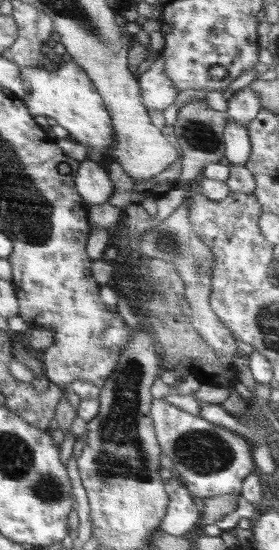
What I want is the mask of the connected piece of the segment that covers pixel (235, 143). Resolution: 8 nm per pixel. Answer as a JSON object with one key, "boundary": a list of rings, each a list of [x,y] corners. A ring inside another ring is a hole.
{"boundary":[[[227,121],[223,137],[225,162],[229,166],[246,166],[252,151],[247,129]]]}

